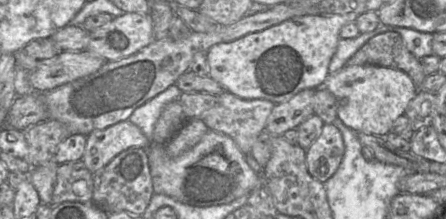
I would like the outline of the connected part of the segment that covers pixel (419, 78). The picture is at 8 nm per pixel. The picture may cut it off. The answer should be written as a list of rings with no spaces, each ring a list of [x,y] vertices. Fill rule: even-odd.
[[[397,32],[380,33],[369,39],[346,66],[374,64],[405,72],[419,87],[426,78],[421,62],[411,54]]]

